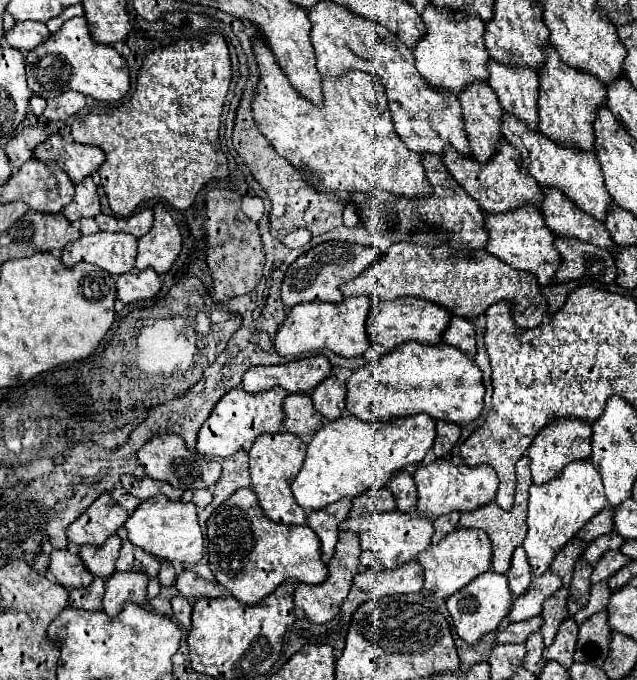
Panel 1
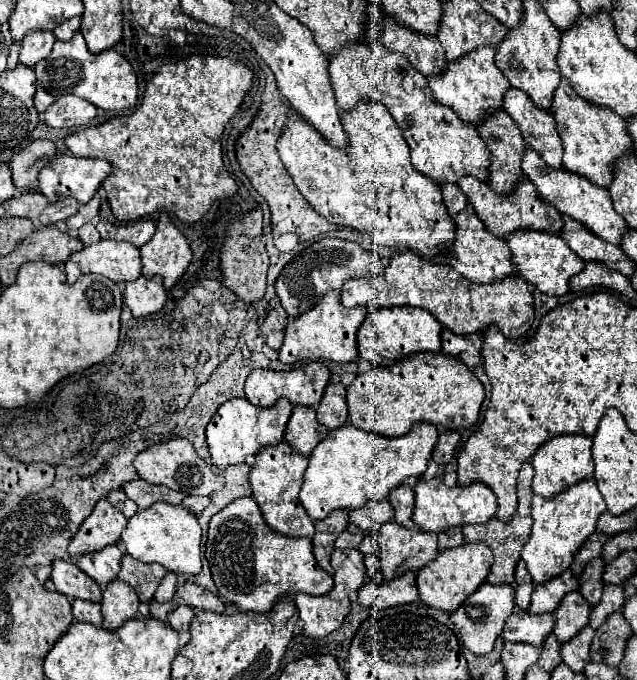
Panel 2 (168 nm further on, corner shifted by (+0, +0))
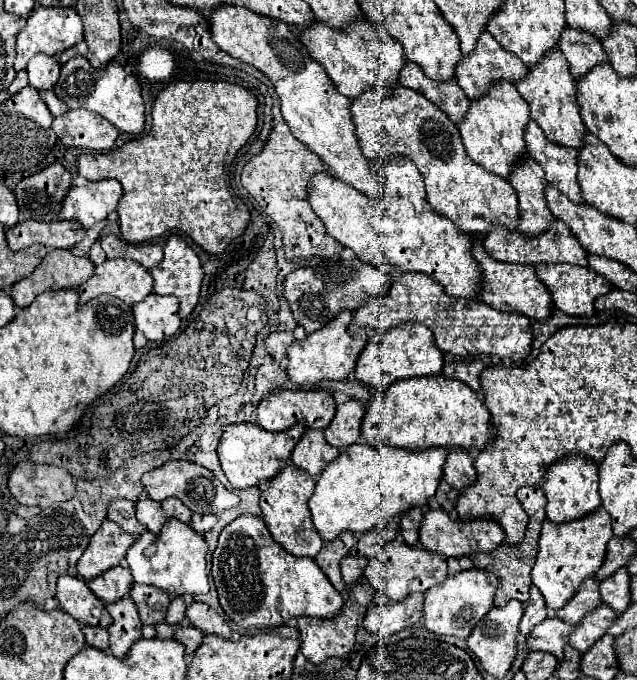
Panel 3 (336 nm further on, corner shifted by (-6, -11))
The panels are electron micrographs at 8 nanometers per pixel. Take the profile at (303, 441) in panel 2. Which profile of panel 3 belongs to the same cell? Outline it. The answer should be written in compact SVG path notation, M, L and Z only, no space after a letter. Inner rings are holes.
M306 430L292 452L292 462L318 478L326 464L330 464L338 454L340 450L330 446L320 430Z

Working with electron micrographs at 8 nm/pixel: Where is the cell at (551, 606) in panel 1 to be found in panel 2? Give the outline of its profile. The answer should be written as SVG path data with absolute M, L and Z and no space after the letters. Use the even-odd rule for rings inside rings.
M578 591L568 593L562 599L560 607L554 611L554 615L556 615L554 635L562 643L566 643L570 637L580 633L588 625L590 611L592 611L592 605L588 605L588 601Z

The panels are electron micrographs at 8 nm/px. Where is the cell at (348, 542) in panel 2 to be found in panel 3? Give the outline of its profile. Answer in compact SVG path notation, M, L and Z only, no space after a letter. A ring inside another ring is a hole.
M350 554L344 556L342 562L340 562L340 568L342 568L342 576L344 576L344 580L346 580L348 584L350 584L350 582L356 582L356 580L362 576L366 564L368 564L368 558L364 558L364 556L360 556L360 558L350 556Z

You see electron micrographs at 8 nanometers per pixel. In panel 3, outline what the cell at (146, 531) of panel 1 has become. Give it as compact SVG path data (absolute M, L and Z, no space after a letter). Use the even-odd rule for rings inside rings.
M168 518L158 534L146 530L128 550L126 562L132 576L140 584L150 584L166 590L168 594L206 594L208 570L206 570L206 540L180 520Z

